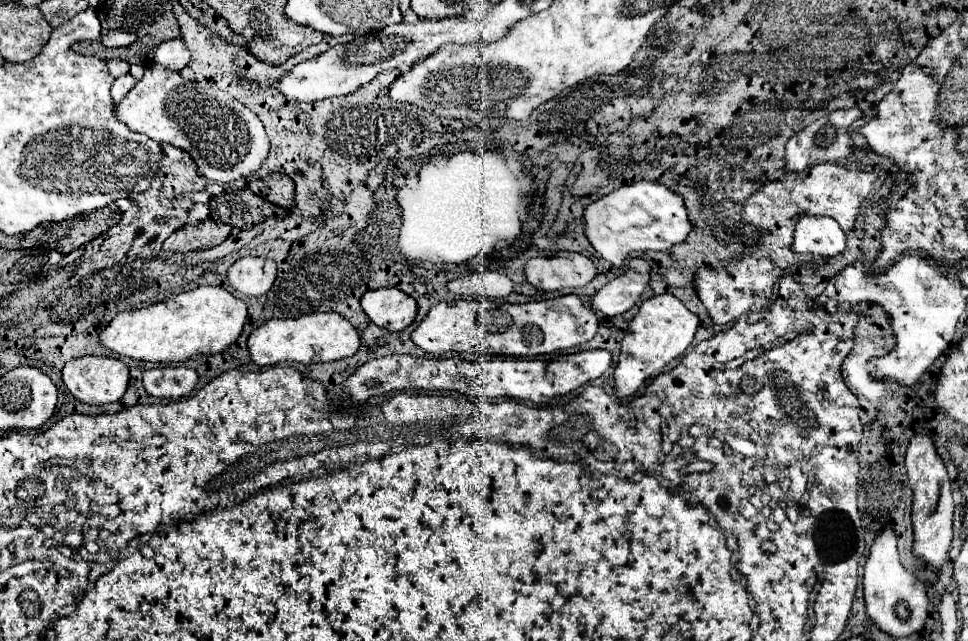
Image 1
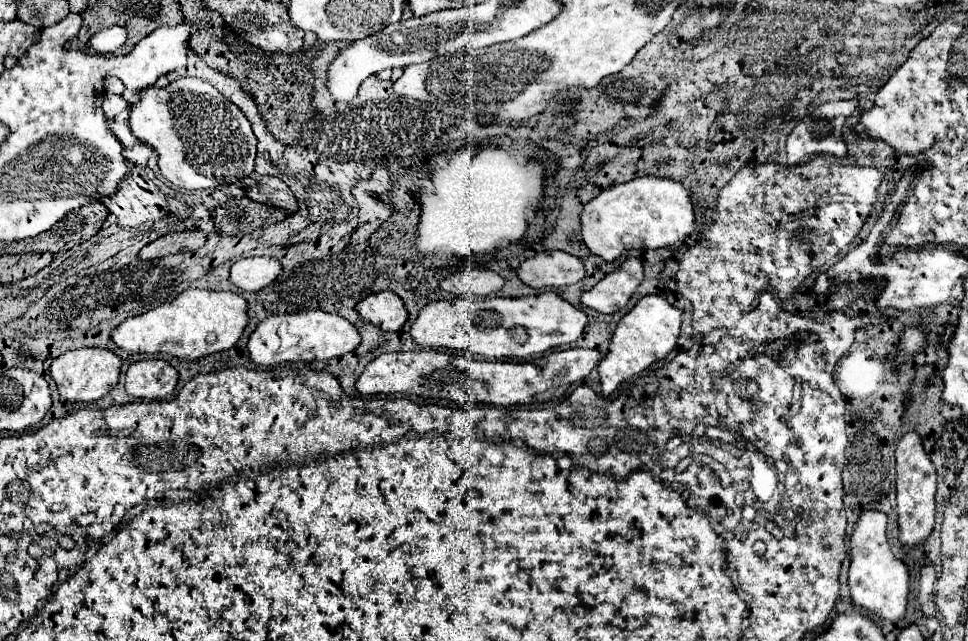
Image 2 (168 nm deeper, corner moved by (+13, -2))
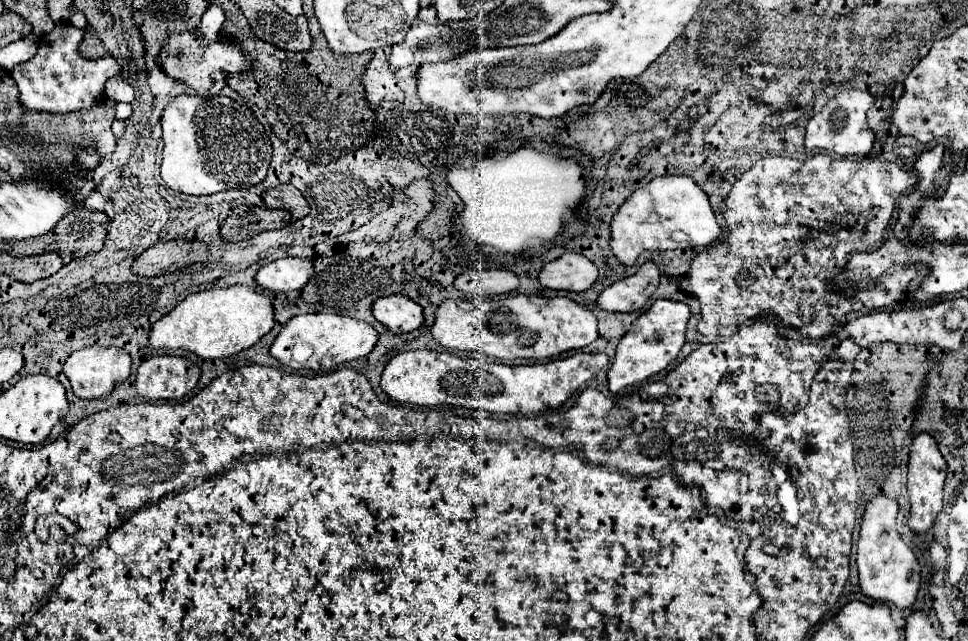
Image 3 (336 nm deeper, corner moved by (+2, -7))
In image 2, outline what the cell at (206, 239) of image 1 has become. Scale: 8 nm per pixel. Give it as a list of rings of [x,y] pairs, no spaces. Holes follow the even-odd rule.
[[[185,230],[177,234],[165,234],[157,238],[155,242],[149,242],[147,246],[143,246],[139,252],[139,260],[155,260],[169,254],[193,252],[201,248],[205,240],[207,240],[207,234],[203,230]]]

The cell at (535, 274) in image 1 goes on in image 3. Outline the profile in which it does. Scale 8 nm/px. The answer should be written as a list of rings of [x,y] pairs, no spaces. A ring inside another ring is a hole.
[[[564,253],[562,257],[546,263],[538,275],[540,285],[556,291],[586,291],[596,279],[596,265],[578,253]]]

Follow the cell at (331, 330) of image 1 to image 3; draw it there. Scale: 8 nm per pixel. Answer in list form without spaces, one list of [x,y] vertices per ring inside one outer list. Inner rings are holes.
[[[310,313],[292,317],[278,333],[270,347],[270,355],[282,365],[308,371],[334,371],[346,361],[368,355],[378,341],[378,333],[372,325],[356,321],[352,317],[340,317],[334,313]]]

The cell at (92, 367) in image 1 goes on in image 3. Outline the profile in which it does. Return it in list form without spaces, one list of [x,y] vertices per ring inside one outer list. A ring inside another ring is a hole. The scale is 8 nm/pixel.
[[[88,347],[82,351],[76,351],[72,357],[64,363],[64,375],[68,377],[72,391],[80,399],[104,399],[112,393],[116,383],[122,383],[130,377],[130,355],[124,349],[116,347]]]

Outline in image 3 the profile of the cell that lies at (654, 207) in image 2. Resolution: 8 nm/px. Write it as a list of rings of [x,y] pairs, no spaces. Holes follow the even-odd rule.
[[[686,175],[656,177],[634,191],[614,213],[610,223],[610,249],[624,265],[634,265],[642,251],[706,247],[722,235],[706,193]]]

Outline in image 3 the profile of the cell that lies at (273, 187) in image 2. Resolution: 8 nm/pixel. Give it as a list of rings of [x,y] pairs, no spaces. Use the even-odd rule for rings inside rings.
[[[280,183],[274,189],[268,189],[266,193],[262,193],[262,199],[268,209],[286,209],[294,219],[302,219],[310,213],[310,205],[304,195],[288,183]]]

